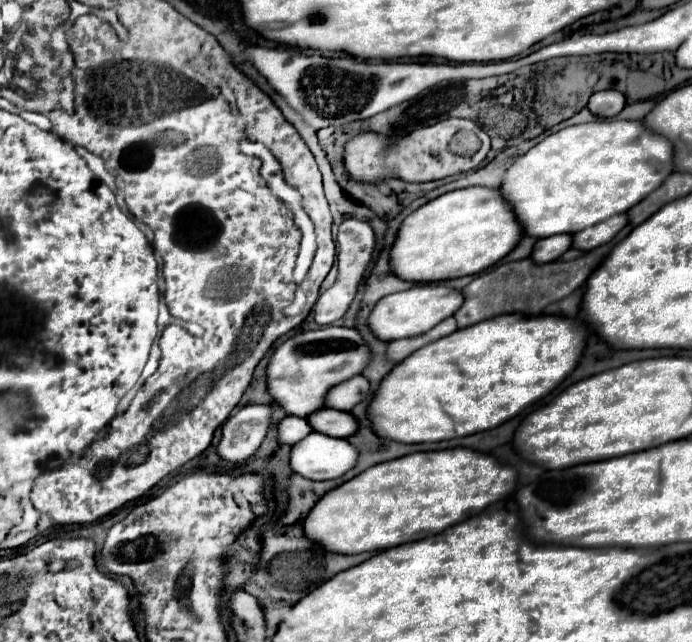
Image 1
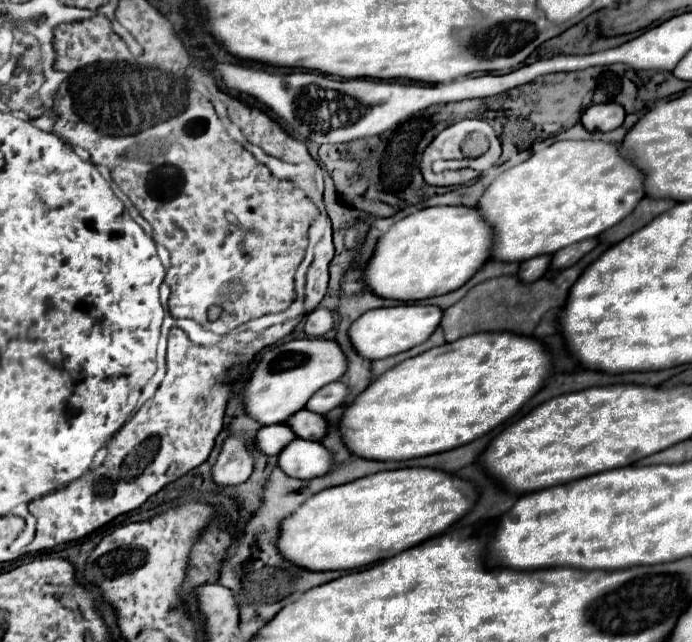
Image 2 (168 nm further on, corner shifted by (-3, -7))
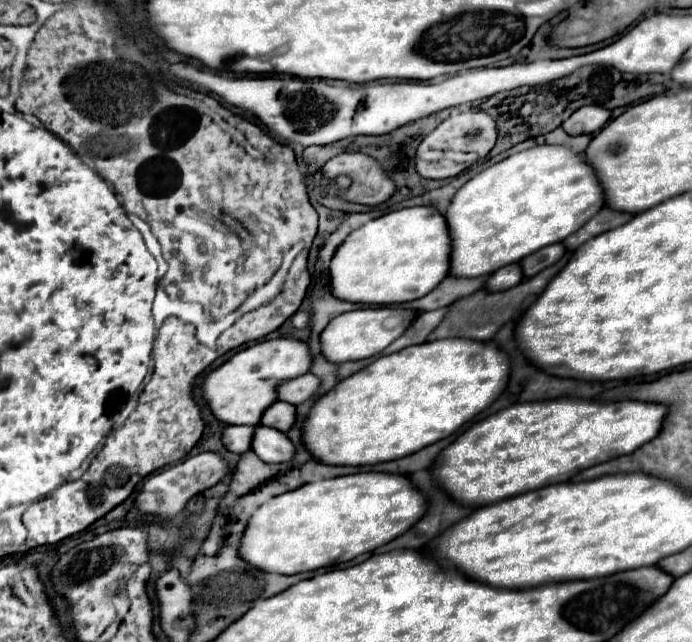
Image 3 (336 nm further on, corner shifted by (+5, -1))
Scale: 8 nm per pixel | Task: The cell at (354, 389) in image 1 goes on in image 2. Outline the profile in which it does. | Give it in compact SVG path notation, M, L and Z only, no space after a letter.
M335 381L333 385L325 385L325 389L319 389L311 399L309 399L309 405L307 409L313 411L313 413L319 413L319 415L327 415L329 411L333 411L335 407L339 407L347 395L351 393L351 389L341 383L341 381Z

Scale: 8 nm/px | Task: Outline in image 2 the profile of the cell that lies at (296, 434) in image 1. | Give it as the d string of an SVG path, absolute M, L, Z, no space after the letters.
M285 423L267 425L267 427L261 427L257 433L257 447L265 455L279 455L293 439L297 439L297 435L289 425Z

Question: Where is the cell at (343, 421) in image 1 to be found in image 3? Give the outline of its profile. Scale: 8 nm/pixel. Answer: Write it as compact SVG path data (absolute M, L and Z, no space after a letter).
M281 401L269 405L261 417L261 425L273 427L279 431L287 431L293 425L293 421L295 421L295 407Z

